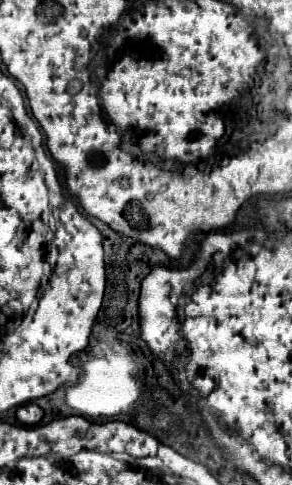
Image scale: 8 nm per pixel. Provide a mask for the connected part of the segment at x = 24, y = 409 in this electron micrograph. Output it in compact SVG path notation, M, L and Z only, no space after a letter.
M33 402L19 406L16 414L17 420L27 426L35 426L43 418L43 410Z

